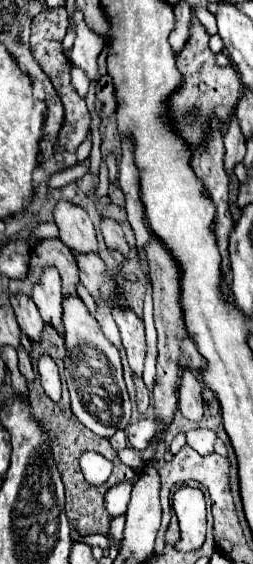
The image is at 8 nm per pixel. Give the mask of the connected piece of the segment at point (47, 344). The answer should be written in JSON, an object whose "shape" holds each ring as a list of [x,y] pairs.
{"shape":[[[45,326],[43,330],[43,340],[41,342],[33,342],[33,352],[31,352],[31,360],[37,364],[39,356],[47,354],[51,356],[59,368],[63,368],[63,360],[65,360],[65,344],[63,344],[63,336],[57,334],[51,326]]]}

